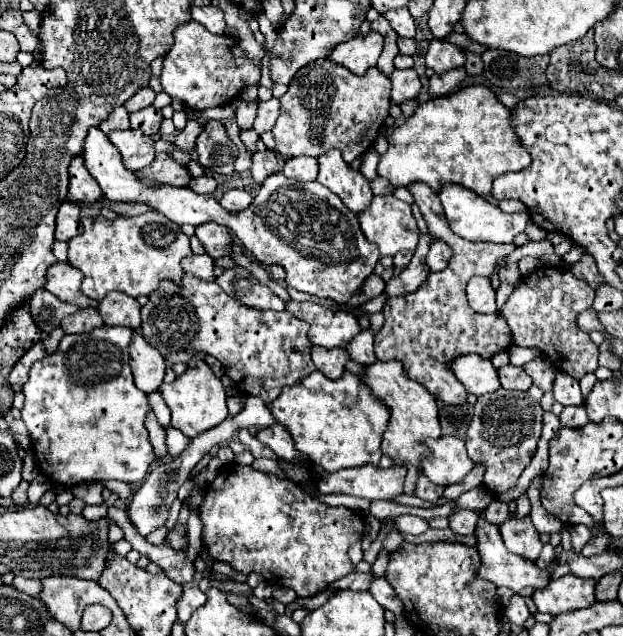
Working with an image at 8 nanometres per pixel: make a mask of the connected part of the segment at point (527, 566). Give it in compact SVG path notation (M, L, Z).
M479 519L475 537L477 537L477 543L479 543L479 555L481 555L481 571L479 571L481 579L487 579L497 587L507 587L513 593L521 593L521 589L525 589L525 587L531 587L533 591L537 591L537 589L545 589L549 585L551 577L549 577L547 569L541 569L541 567L535 565L535 561L523 559L523 557L509 553L505 549L497 525L493 525L485 519Z

